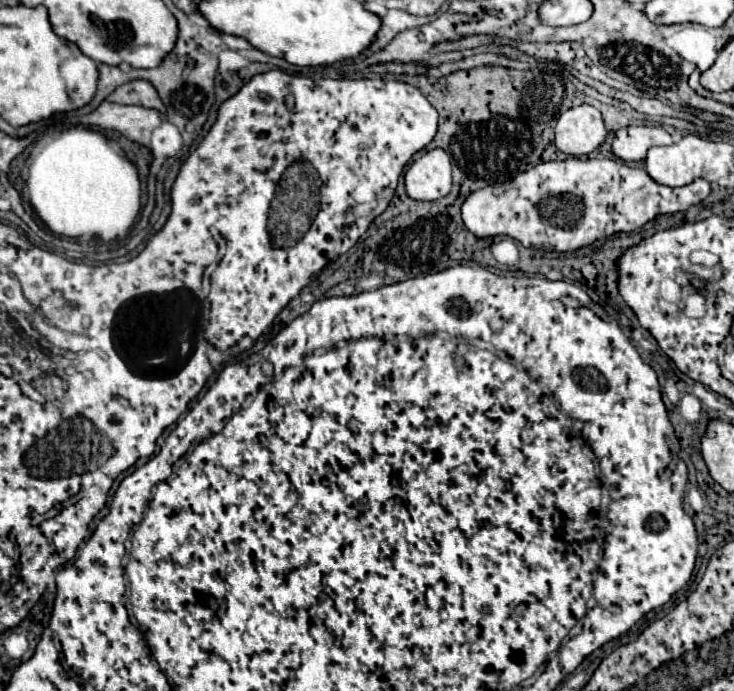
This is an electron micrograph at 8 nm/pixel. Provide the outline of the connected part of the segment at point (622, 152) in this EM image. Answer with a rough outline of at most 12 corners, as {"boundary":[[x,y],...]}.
{"boundary":[[628,126],[614,134],[612,152],[642,162],[648,148],[672,144],[662,126]]}

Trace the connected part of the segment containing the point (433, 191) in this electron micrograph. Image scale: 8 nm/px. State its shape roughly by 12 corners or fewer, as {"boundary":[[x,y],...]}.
{"boundary":[[424,152],[404,174],[412,200],[438,200],[452,188],[450,158]]}

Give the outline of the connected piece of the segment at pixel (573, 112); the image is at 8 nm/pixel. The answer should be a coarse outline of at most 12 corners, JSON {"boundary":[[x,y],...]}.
{"boundary":[[580,104],[558,118],[556,148],[594,152],[606,134],[602,114]]}

